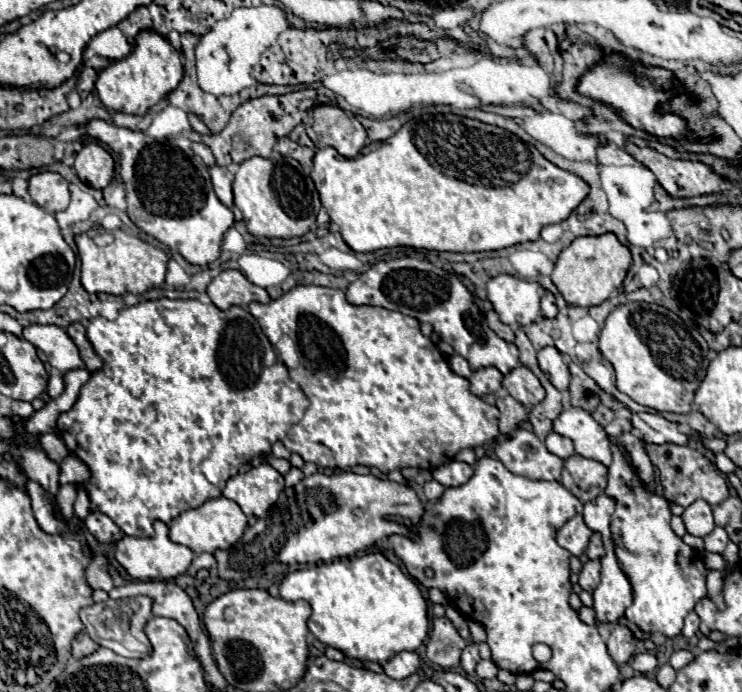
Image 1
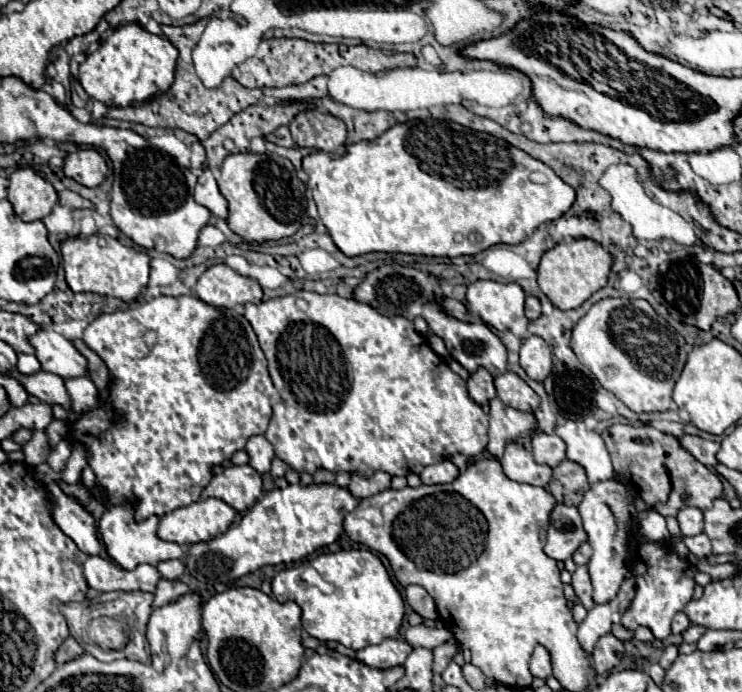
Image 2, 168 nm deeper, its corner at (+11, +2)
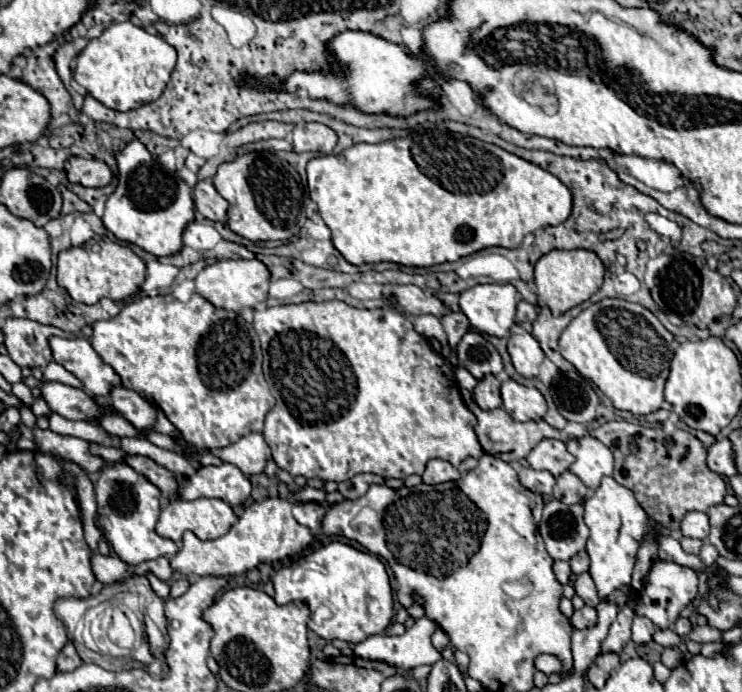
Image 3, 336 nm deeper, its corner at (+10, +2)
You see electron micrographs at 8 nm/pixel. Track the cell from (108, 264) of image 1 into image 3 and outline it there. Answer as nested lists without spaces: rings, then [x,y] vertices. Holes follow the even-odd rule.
[[[102,240],[100,252],[78,246],[58,254],[58,286],[62,286],[76,302],[98,304],[100,298],[110,298],[114,302],[126,300],[140,290],[144,276],[146,264],[132,252],[132,248],[112,240]]]

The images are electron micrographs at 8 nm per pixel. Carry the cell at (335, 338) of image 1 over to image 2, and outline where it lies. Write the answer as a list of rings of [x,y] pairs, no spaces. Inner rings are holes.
[[[297,290],[293,294],[273,298],[273,300],[261,302],[261,304],[245,304],[245,318],[251,322],[257,338],[259,338],[259,344],[269,360],[269,374],[283,400],[281,406],[273,408],[273,418],[265,432],[265,438],[273,444],[277,458],[287,462],[293,470],[311,474],[317,468],[327,468],[335,474],[345,470],[351,474],[361,472],[365,476],[369,476],[375,470],[385,470],[391,476],[407,476],[411,472],[419,474],[425,466],[437,464],[457,452],[461,452],[465,456],[479,456],[485,452],[489,416],[483,412],[483,408],[477,402],[473,402],[469,398],[465,380],[459,378],[455,372],[451,372],[451,368],[445,364],[445,360],[431,350],[429,342],[419,332],[415,332],[413,322],[409,322],[407,318],[403,318],[403,316],[389,318],[389,316],[379,314],[369,304],[361,304],[353,298],[341,298],[337,294],[317,294],[317,292],[309,292],[309,290]]]

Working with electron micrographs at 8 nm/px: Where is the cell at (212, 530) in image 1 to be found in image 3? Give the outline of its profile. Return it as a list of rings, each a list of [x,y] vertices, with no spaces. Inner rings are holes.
[[[198,498],[198,500],[192,500],[192,502],[184,502],[184,500],[172,500],[160,514],[158,518],[158,524],[156,524],[156,532],[162,536],[162,538],[170,538],[174,540],[176,544],[180,544],[182,540],[182,534],[186,530],[192,530],[200,540],[214,540],[214,538],[220,538],[224,536],[232,524],[236,524],[236,514],[232,512],[232,508],[222,502],[222,500],[216,500],[216,498]]]

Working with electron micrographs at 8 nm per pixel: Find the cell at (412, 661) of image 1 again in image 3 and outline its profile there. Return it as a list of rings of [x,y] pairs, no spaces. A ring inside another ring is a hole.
[[[416,618],[416,624],[402,636],[376,634],[354,646],[354,654],[364,660],[380,660],[398,670],[410,670],[422,664],[434,664],[442,654],[432,646],[430,636],[438,626],[428,618]]]

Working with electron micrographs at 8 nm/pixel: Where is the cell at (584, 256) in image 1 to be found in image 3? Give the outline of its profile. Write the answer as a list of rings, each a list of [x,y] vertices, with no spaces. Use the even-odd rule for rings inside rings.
[[[552,250],[544,254],[534,268],[534,282],[538,298],[550,308],[552,316],[560,316],[566,310],[586,302],[604,280],[604,264],[590,250]]]

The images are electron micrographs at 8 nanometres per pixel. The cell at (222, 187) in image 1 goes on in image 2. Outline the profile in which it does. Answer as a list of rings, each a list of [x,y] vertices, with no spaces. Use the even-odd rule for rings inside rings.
[[[203,170],[195,188],[195,200],[209,208],[215,216],[227,218],[227,200],[219,192],[219,186],[215,182],[215,176],[211,170]]]

